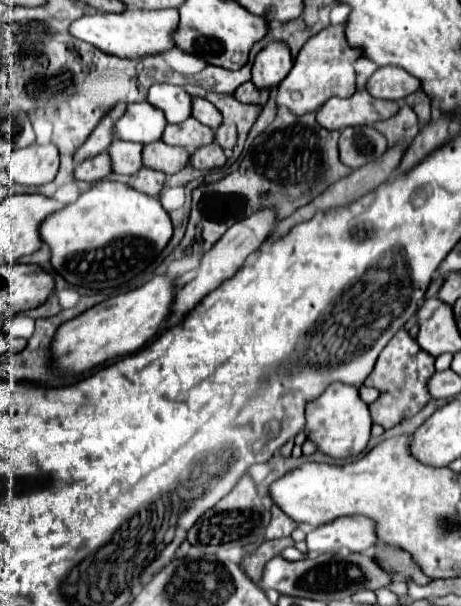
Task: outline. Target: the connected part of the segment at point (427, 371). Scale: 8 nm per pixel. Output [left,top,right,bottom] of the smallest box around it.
[363,329,435,429]

